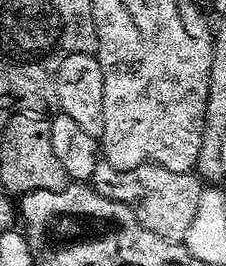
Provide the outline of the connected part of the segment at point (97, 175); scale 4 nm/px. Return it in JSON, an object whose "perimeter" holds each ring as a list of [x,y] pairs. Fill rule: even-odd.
{"perimeter":[[[103,161],[94,169],[90,186],[102,197],[110,197],[110,201],[139,209],[146,216],[151,231],[175,243],[186,237],[190,221],[194,221],[194,213],[198,213],[202,190],[201,180],[192,171],[174,173],[174,169],[166,169],[157,163],[143,163],[134,169],[118,169]]]}

